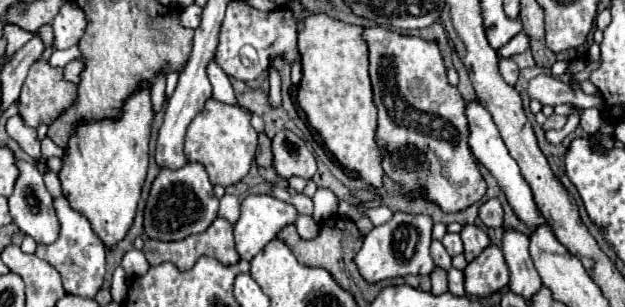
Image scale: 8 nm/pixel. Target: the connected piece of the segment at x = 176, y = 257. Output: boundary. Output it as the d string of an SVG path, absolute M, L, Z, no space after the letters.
M216 218L216 222L204 232L204 234L192 234L184 240L178 242L160 242L160 240L146 240L144 242L144 256L150 262L150 266L158 266L162 262L172 262L174 266L178 266L180 270L188 270L188 266L194 266L196 258L200 258L202 254L208 254L212 258L216 258L220 264L236 264L240 260L238 252L236 252L236 244L234 244L234 234L232 234L234 226L224 220L224 218Z

